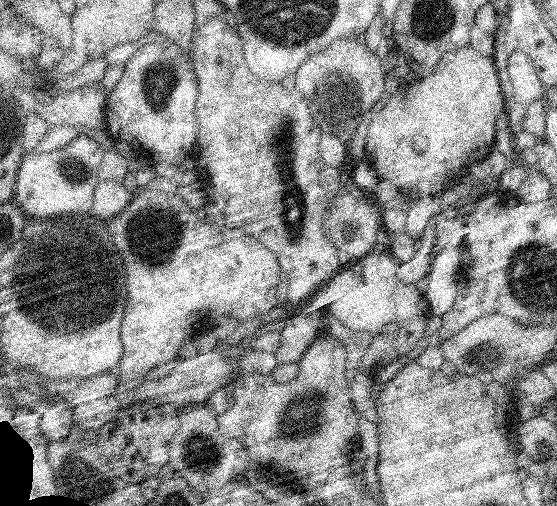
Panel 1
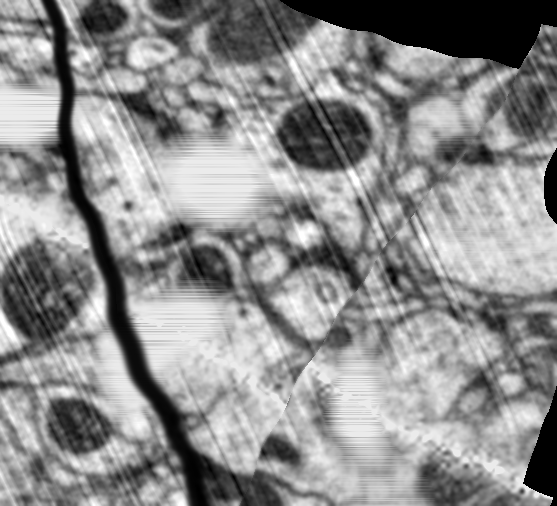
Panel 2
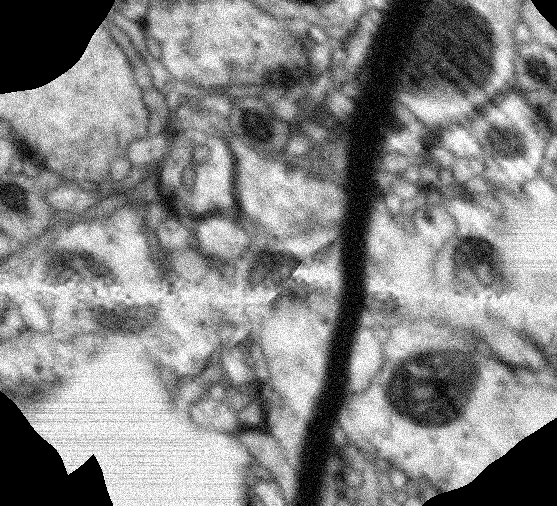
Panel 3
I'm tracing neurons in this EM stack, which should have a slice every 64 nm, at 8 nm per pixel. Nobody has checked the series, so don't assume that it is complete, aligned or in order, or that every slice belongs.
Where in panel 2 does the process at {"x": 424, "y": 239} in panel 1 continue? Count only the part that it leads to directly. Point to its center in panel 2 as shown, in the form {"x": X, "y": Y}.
{"x": 304, "y": 232}

